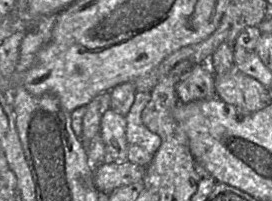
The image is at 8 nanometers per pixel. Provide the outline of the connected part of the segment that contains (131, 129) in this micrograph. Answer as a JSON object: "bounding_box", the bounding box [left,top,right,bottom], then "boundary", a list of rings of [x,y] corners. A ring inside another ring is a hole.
{"bounding_box":[126,92,161,155],"boundary":[[[136,92],[135,100],[126,119],[126,140],[129,145],[138,145],[154,155],[159,149],[161,137],[151,132],[142,122],[142,111],[150,100],[149,92]]]}

